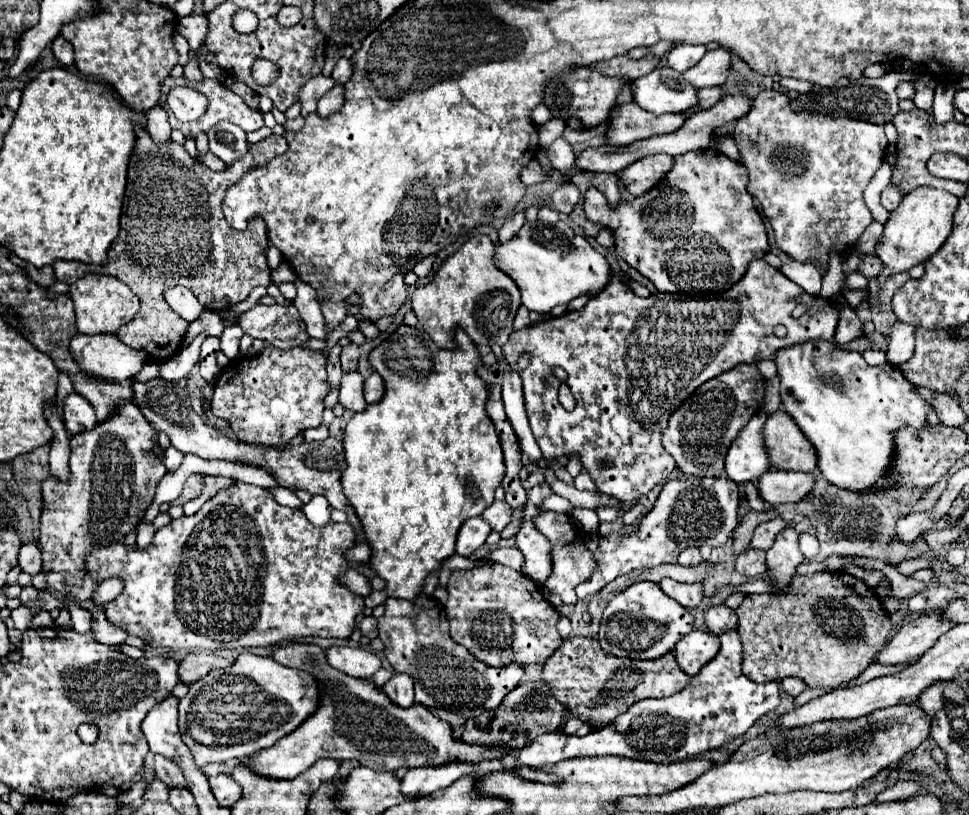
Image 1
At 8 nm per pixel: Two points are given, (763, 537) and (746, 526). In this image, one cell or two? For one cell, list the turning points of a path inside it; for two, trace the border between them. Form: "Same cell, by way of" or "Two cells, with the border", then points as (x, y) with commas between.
Two cells, with the border (750, 547), (750, 542), (754, 530), (756, 529), (756, 526), (758, 526), (758, 524), (761, 524), (762, 522), (775, 520), (776, 518), (780, 517)

